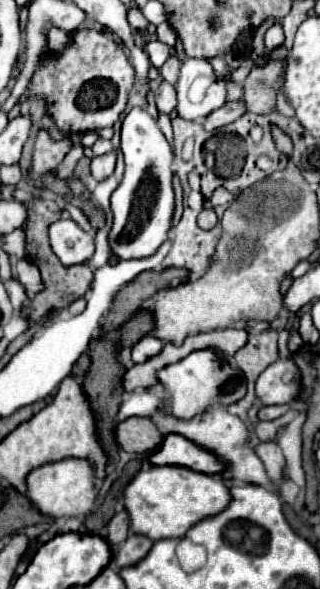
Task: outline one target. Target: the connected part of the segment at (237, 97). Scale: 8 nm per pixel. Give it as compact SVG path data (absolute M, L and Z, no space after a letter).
M219 77L227 85L227 101L243 101L243 87L231 77Z

